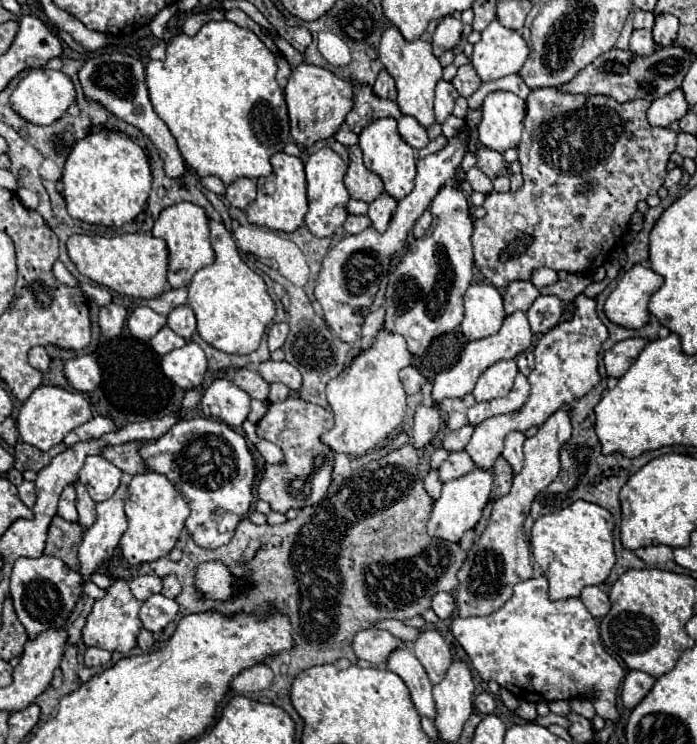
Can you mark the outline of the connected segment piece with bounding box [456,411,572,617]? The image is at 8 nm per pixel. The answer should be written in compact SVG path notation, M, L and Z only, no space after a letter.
M556 411L550 415L544 425L538 427L538 433L534 437L528 437L524 441L524 467L518 475L514 475L514 483L508 495L502 495L494 501L494 509L490 515L490 521L480 535L480 539L474 543L474 547L468 551L468 557L458 571L458 591L456 591L456 603L458 603L458 615L460 617L472 617L472 615L490 615L498 611L510 597L512 587L518 581L530 579L534 573L532 559L530 559L530 541L524 531L524 519L530 513L530 505L534 497L546 489L560 471L560 459L558 451L562 443L570 439L572 425L566 411Z

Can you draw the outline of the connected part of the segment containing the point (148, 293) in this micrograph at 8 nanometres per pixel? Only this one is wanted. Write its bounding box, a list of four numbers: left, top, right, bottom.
[66,233,168,299]

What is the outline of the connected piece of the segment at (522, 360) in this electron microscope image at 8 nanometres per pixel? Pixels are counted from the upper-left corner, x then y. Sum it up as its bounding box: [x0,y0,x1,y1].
[518,351,534,375]

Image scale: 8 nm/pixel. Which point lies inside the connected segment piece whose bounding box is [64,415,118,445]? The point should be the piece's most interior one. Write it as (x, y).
(95, 428)

